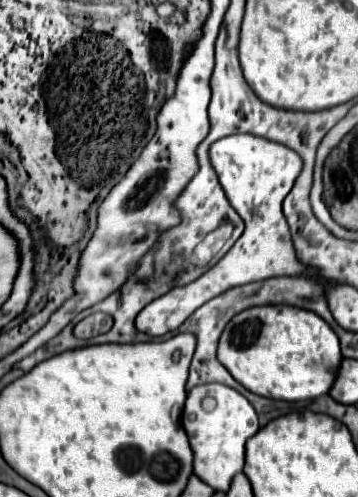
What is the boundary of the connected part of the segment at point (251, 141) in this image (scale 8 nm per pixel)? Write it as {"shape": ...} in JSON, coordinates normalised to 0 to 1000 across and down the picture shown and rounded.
{"shape":[[[656,270],[617,278],[589,294],[584,310],[645,414],[684,443],[684,467],[656,487],[656,495],[550,567],[489,575],[472,592],[444,596],[388,628],[377,656],[388,668],[405,668],[416,676],[461,676],[466,668],[494,664],[561,612],[662,571],[696,571],[763,555],[891,559],[874,535],[841,531],[830,523],[807,455],[785,427],[785,406],[807,390],[824,358],[841,346],[841,318],[774,286],[701,270]]]}

